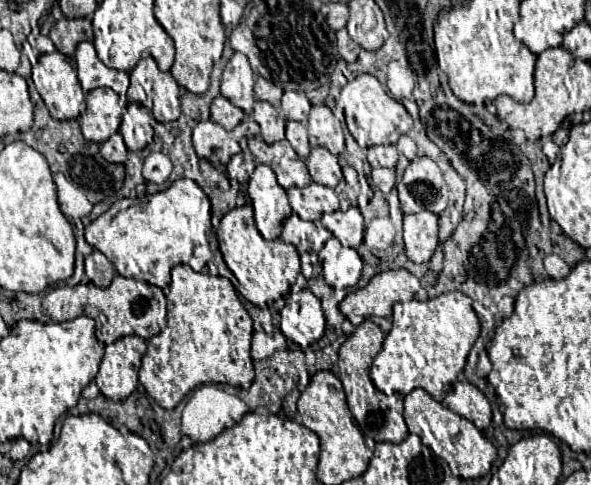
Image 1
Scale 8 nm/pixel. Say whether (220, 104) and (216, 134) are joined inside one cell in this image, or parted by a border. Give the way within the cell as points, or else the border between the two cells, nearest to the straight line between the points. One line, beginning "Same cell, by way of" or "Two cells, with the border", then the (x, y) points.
Two cells, with the border (210, 120), (219, 123), (227, 130), (232, 130), (248, 117)

